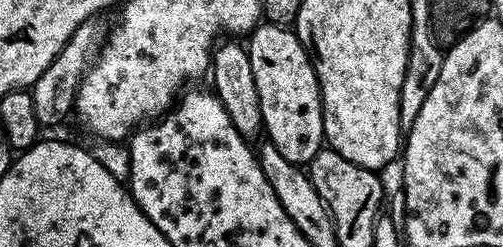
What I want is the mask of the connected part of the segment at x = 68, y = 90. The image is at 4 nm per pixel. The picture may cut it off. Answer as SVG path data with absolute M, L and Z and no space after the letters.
M93 17L87 19L65 43L65 47L58 53L56 59L48 69L30 88L34 101L34 114L38 117L41 128L56 127L67 115L73 114L76 105L76 91L84 79L84 72L96 62L104 40L108 38L109 24L103 23L103 18Z

